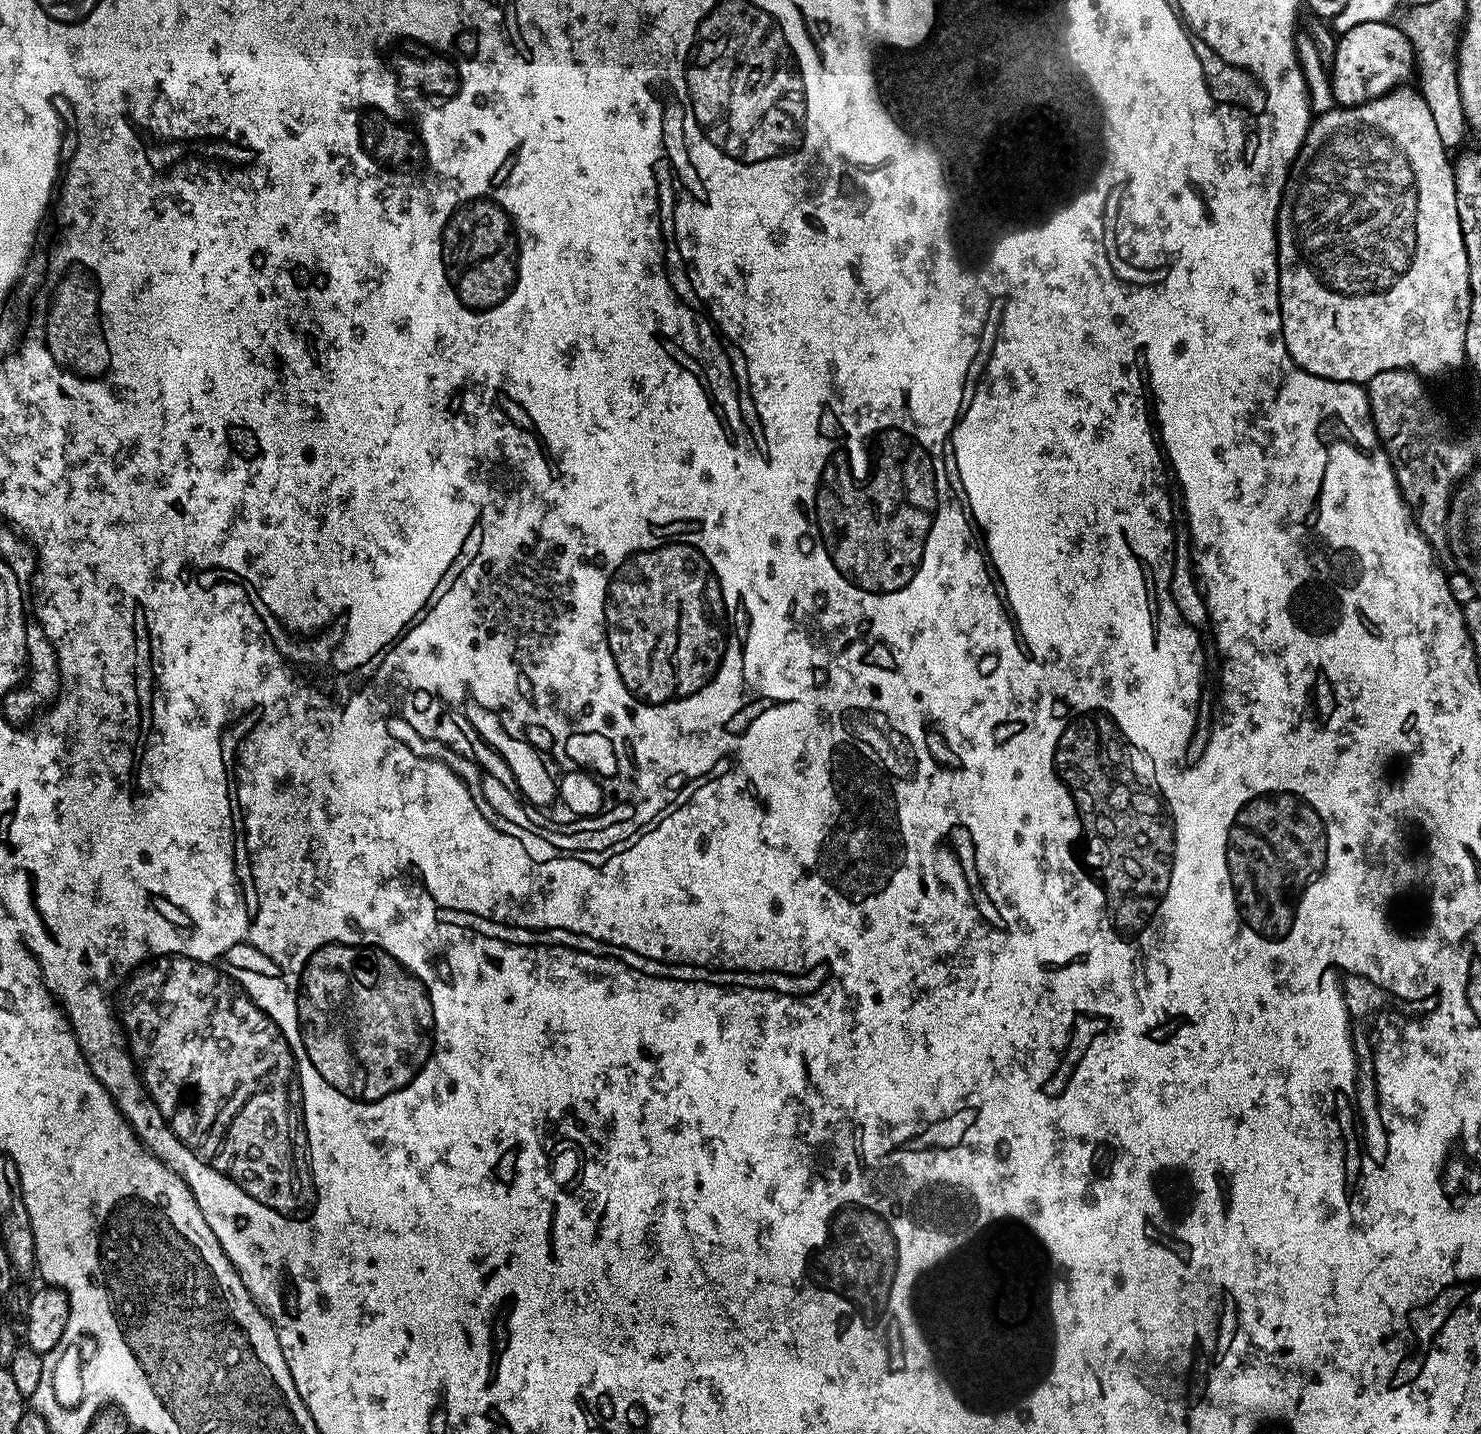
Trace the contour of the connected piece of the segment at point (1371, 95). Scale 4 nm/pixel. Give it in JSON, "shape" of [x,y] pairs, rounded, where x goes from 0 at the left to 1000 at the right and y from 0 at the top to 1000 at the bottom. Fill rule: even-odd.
{"shape":[[[937,14],[920,15],[910,20],[902,29],[902,37],[898,39],[899,70],[903,73],[914,75],[935,67],[946,61],[951,52],[955,50],[953,30],[949,26],[947,19]]]}

